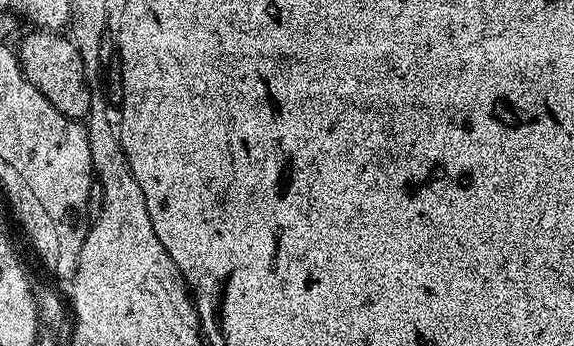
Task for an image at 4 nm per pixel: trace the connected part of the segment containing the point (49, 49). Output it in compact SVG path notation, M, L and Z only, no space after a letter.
M34 29L21 42L21 47L16 47L17 61L21 63L21 70L63 112L68 118L84 119L91 108L89 95L89 81L85 78L83 56L79 56L79 48L75 48L72 37L52 30Z

